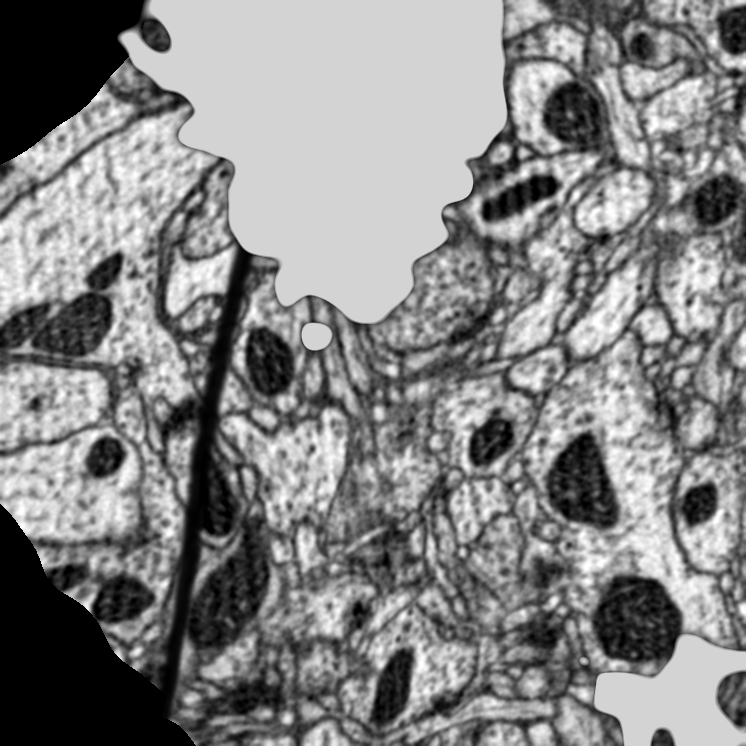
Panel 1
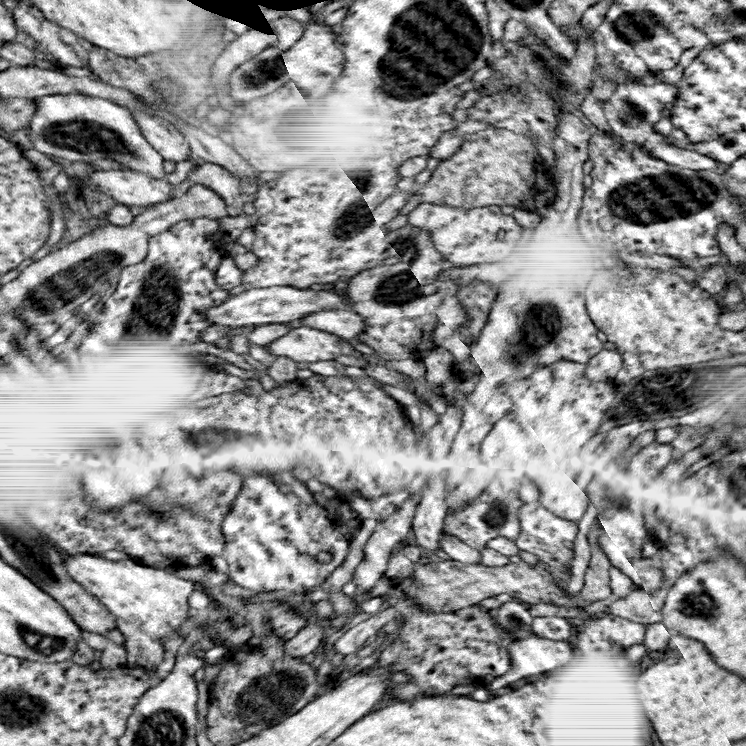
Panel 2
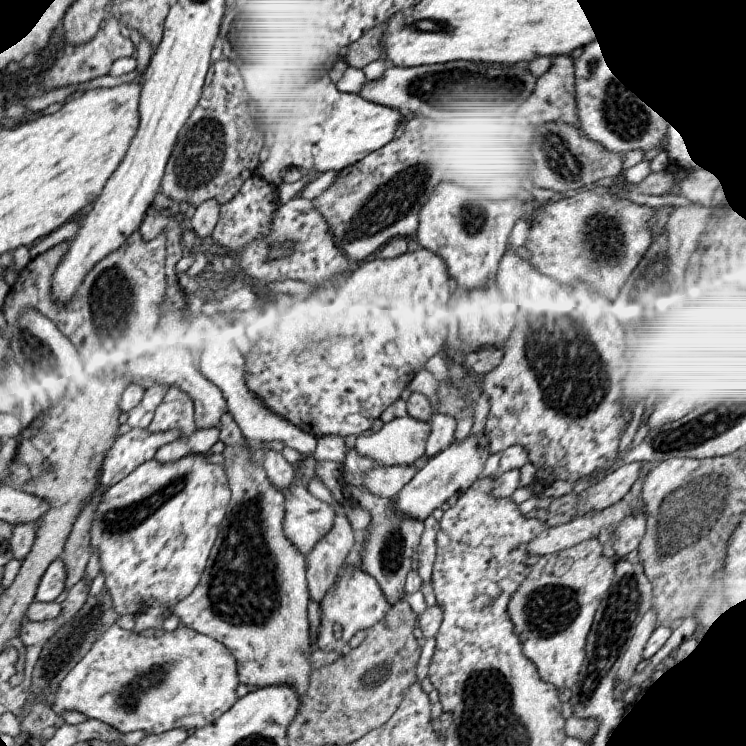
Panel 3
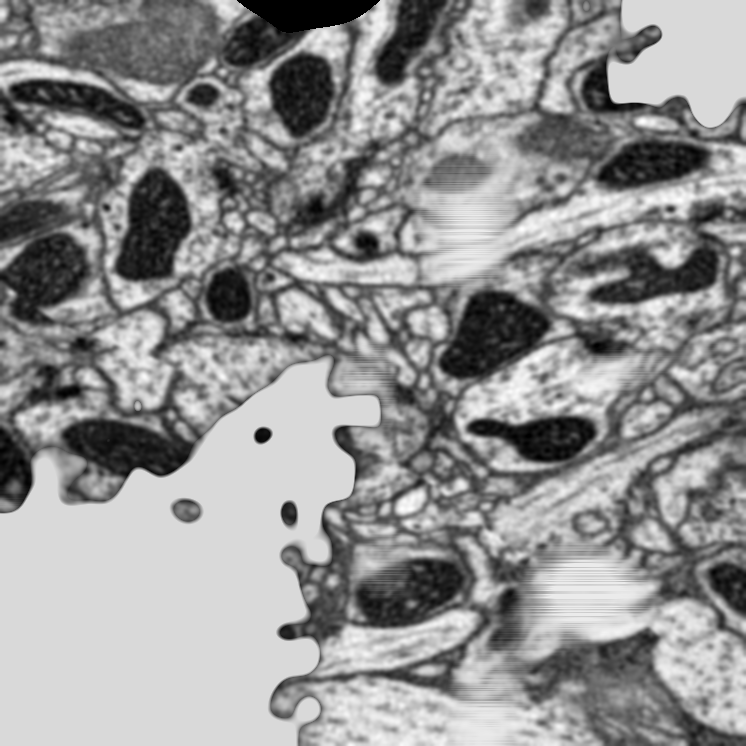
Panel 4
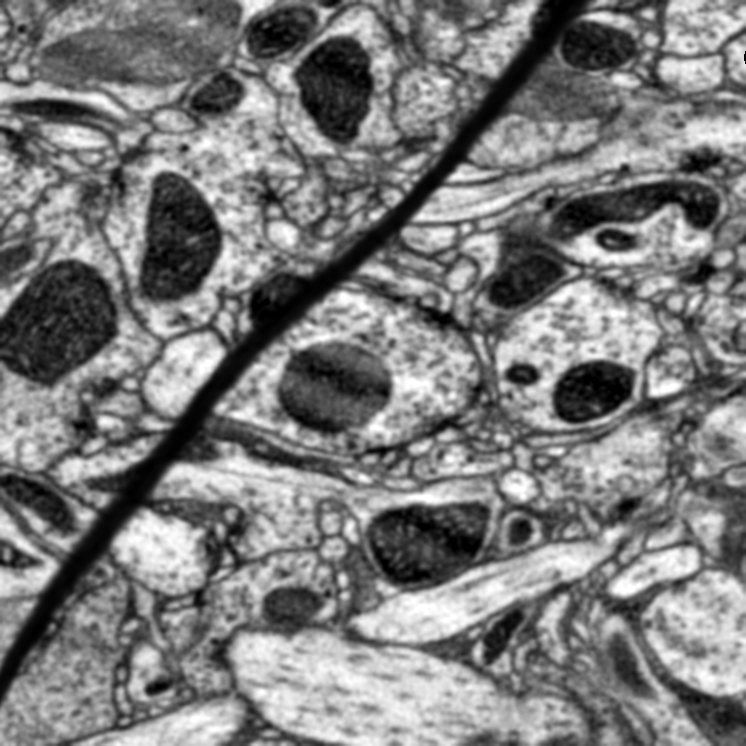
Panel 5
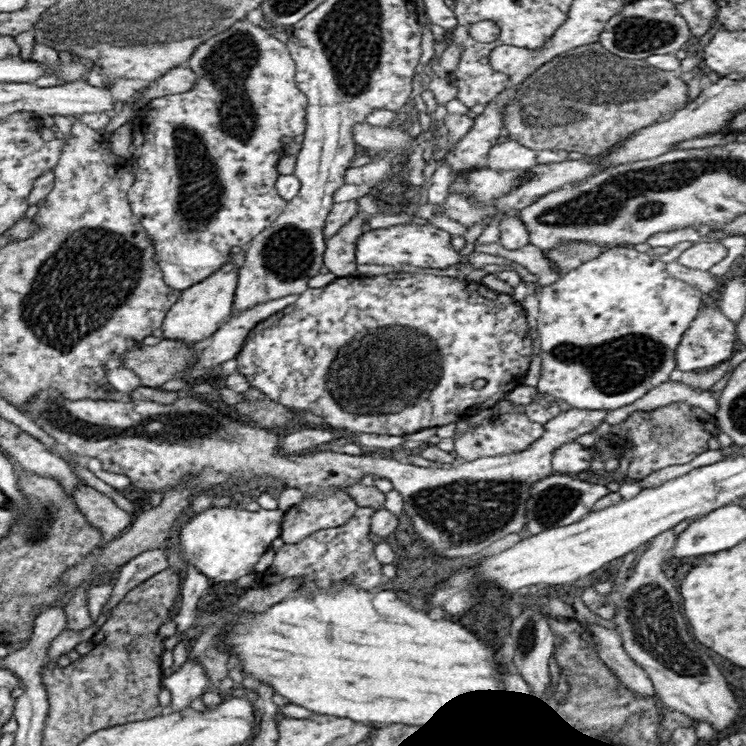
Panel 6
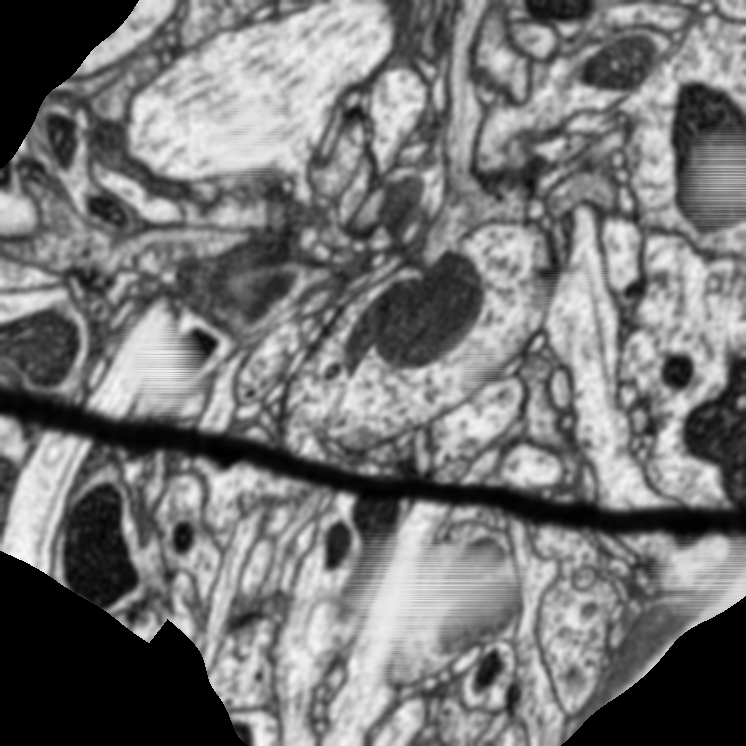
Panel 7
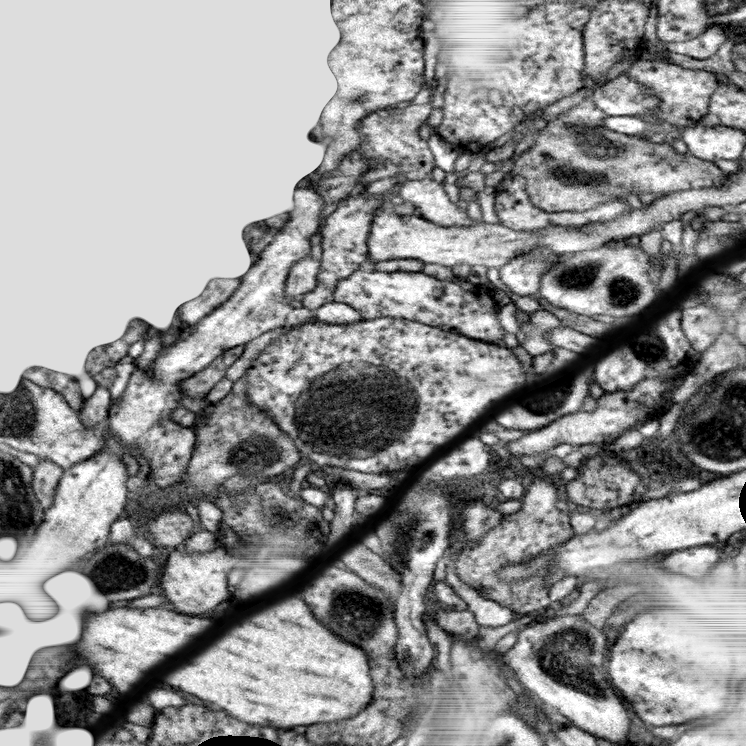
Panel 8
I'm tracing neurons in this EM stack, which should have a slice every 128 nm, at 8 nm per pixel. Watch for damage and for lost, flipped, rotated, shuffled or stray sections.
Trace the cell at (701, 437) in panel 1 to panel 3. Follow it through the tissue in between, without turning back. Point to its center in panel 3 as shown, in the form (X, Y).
(610, 488)

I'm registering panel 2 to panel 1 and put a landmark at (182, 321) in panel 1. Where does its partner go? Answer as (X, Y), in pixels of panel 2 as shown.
(553, 631)

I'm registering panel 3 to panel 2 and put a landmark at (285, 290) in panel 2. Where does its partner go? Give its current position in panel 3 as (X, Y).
(466, 479)

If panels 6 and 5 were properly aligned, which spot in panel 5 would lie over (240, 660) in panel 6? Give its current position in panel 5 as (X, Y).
(190, 677)

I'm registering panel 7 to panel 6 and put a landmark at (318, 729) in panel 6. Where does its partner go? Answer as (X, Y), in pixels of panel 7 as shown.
(218, 22)

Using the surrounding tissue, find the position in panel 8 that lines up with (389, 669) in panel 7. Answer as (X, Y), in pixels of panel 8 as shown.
(693, 182)

